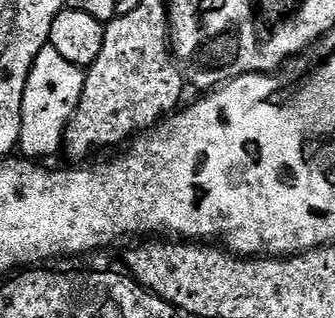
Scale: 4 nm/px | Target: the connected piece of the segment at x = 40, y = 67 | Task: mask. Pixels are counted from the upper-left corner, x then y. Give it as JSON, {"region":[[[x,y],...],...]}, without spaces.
{"region":[[[47,44],[35,59],[29,72],[27,87],[23,91],[21,108],[20,152],[29,159],[45,159],[52,153],[60,154],[65,140],[65,128],[79,107],[83,95],[86,70],[80,65],[67,63],[55,47]]]}

